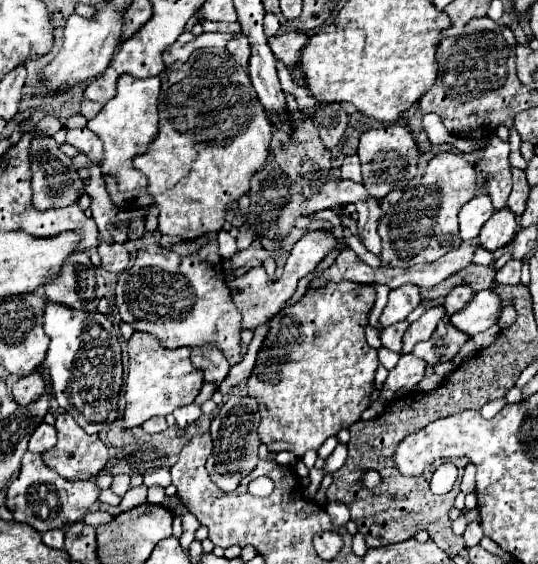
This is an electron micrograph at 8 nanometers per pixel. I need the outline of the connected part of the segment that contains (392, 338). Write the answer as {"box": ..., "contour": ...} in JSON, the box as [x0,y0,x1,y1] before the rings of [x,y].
{"box":[380,322,408,352],"contour":[[[398,322],[394,326],[388,326],[382,330],[380,334],[380,340],[382,340],[382,346],[392,350],[392,352],[400,352],[402,350],[402,336],[408,328],[408,322]]]}

